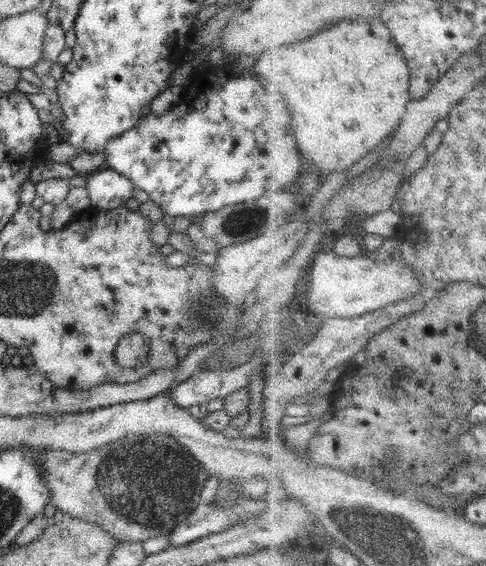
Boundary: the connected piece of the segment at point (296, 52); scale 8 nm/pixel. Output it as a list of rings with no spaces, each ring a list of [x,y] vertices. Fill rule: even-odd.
[[[364,17],[341,20],[330,28],[321,31],[315,37],[309,37],[305,41],[299,41],[299,43],[293,43],[293,45],[286,45],[280,49],[281,51],[275,51],[275,49],[265,50],[260,56],[251,60],[249,65],[252,74],[263,85],[265,91],[280,91],[284,95],[284,99],[286,99],[289,109],[293,111],[293,117],[295,117],[295,131],[297,131],[297,139],[299,145],[301,145],[301,149],[323,171],[331,173],[332,171],[341,172],[344,169],[351,169],[357,161],[361,161],[365,155],[369,155],[377,145],[381,145],[386,137],[395,133],[402,125],[403,119],[408,113],[407,107],[413,101],[412,91],[410,90],[412,86],[412,69],[406,53],[401,49],[400,44],[397,43],[396,35],[393,35],[393,30],[385,23],[383,18]]]

